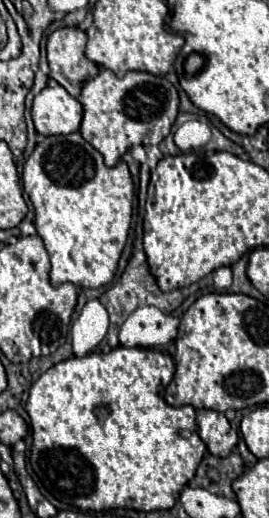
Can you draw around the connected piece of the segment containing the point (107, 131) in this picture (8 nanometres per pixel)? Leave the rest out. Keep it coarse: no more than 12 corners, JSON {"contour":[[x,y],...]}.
{"contour":[[100,70],[80,132],[106,166],[160,144],[180,106],[164,76]]}

